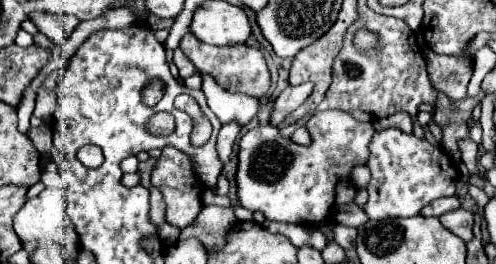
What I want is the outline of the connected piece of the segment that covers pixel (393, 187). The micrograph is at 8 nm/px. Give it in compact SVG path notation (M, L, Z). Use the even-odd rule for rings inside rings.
M399 128L375 132L369 142L367 166L371 170L371 180L367 184L369 200L363 206L363 212L373 220L389 216L413 216L419 214L431 200L453 196L459 172L451 156L441 150L443 148L427 142L425 138L417 138L415 134L407 134Z

